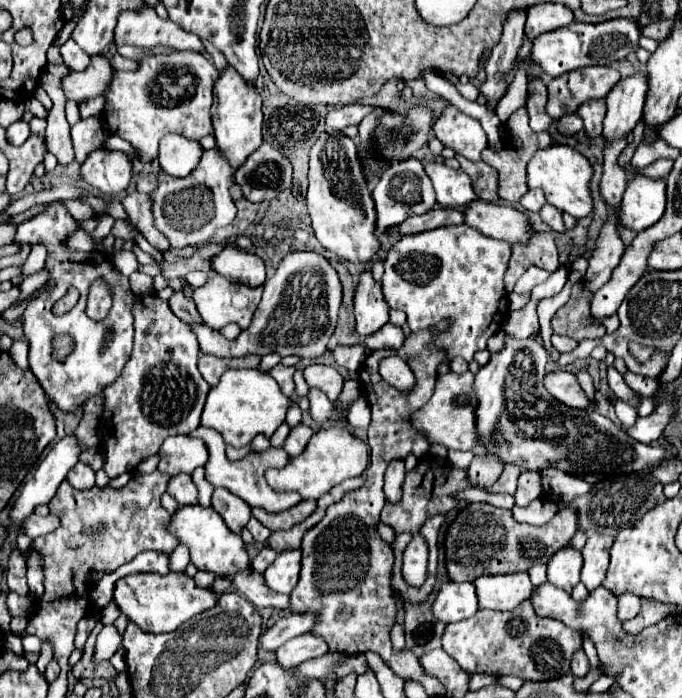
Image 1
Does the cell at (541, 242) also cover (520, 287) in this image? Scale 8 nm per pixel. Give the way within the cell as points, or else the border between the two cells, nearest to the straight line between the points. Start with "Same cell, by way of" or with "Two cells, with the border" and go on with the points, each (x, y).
Two cells, with the border (514, 291), (514, 287), (517, 283), (518, 277), (523, 276), (523, 274), (531, 266), (541, 267), (543, 268), (543, 270), (546, 270), (550, 273)

